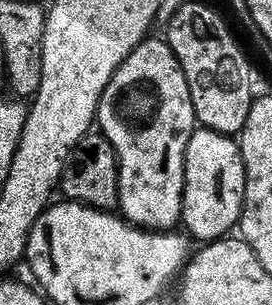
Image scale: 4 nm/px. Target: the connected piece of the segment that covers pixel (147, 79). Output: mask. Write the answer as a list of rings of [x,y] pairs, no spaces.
[[[145,37],[114,69],[102,97],[94,120],[99,134],[110,141],[118,165],[118,195],[116,202],[123,218],[135,227],[146,231],[171,231],[181,222],[180,211],[184,207],[184,166],[186,145],[198,124],[194,105],[190,101],[190,89],[186,77],[163,38]]]

